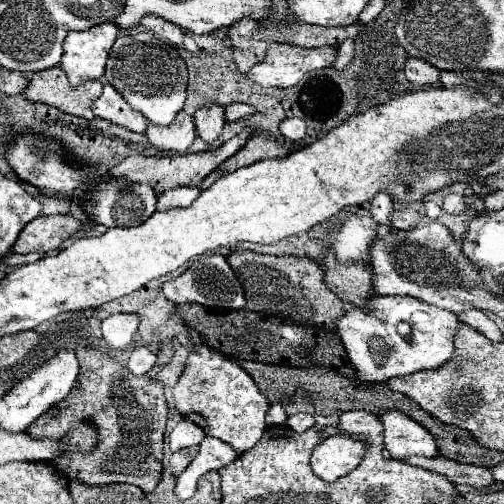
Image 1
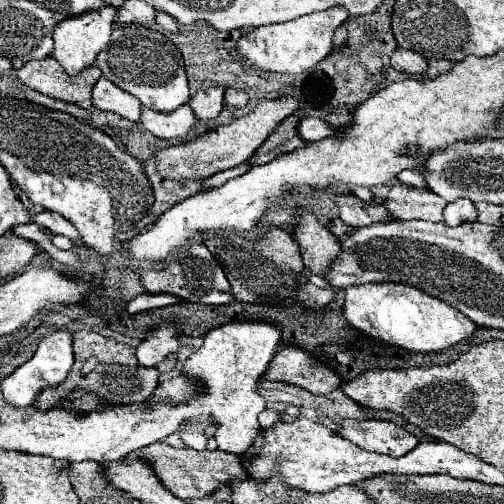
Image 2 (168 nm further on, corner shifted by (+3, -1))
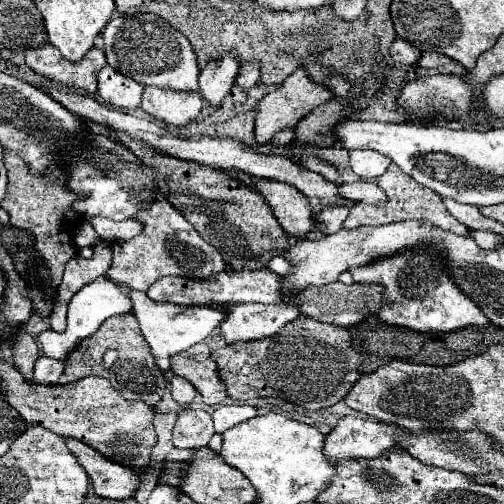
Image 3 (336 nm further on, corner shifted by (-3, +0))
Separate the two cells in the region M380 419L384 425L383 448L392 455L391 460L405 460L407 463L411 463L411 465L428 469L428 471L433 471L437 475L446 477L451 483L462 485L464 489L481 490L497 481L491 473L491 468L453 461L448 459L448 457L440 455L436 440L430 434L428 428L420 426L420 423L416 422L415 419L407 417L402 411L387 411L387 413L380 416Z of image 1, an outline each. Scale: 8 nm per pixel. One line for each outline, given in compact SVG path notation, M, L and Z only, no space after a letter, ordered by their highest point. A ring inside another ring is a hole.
M399 410L387 411L380 416L384 425L384 446L392 455L391 460L405 460L414 456L440 455L436 440L427 427L420 426Z
M443 455L432 457L414 456L405 459L411 465L417 465L428 471L433 471L437 475L446 477L451 483L462 485L464 489L481 490L492 483L495 483L494 475L491 468L481 465L464 463L461 461L453 461Z

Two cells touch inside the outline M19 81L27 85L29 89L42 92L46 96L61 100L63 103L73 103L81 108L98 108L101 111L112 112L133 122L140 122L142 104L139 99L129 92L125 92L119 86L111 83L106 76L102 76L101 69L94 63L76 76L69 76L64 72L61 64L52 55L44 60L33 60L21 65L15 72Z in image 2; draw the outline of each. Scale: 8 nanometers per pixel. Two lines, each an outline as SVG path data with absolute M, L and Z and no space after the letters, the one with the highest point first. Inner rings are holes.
M52 55L23 64L15 73L29 89L85 109L92 108L92 88L102 76L95 63L76 76L69 76Z
M101 76L92 88L92 107L140 122L142 104L139 99L111 83L106 76Z

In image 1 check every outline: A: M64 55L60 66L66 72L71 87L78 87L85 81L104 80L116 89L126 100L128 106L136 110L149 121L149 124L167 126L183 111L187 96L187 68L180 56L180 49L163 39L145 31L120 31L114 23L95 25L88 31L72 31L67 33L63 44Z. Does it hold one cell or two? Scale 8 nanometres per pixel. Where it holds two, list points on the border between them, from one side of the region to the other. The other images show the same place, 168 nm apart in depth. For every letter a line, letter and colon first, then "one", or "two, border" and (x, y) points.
A: two, border (120, 31), (109, 49), (102, 75), (104, 79)

